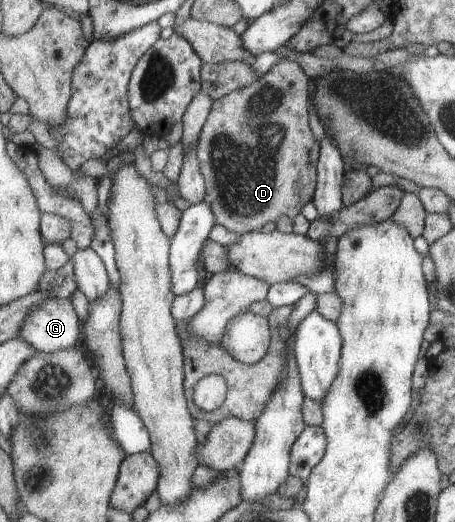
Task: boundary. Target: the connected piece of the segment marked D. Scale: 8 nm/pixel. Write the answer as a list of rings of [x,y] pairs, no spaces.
[[[284,59],[254,84],[214,101],[196,154],[207,181],[205,202],[212,206],[217,225],[246,235],[262,230],[268,222],[275,223],[280,216],[294,219],[308,202],[313,202],[319,183],[321,142],[316,141],[310,128],[310,81],[300,64]]]

